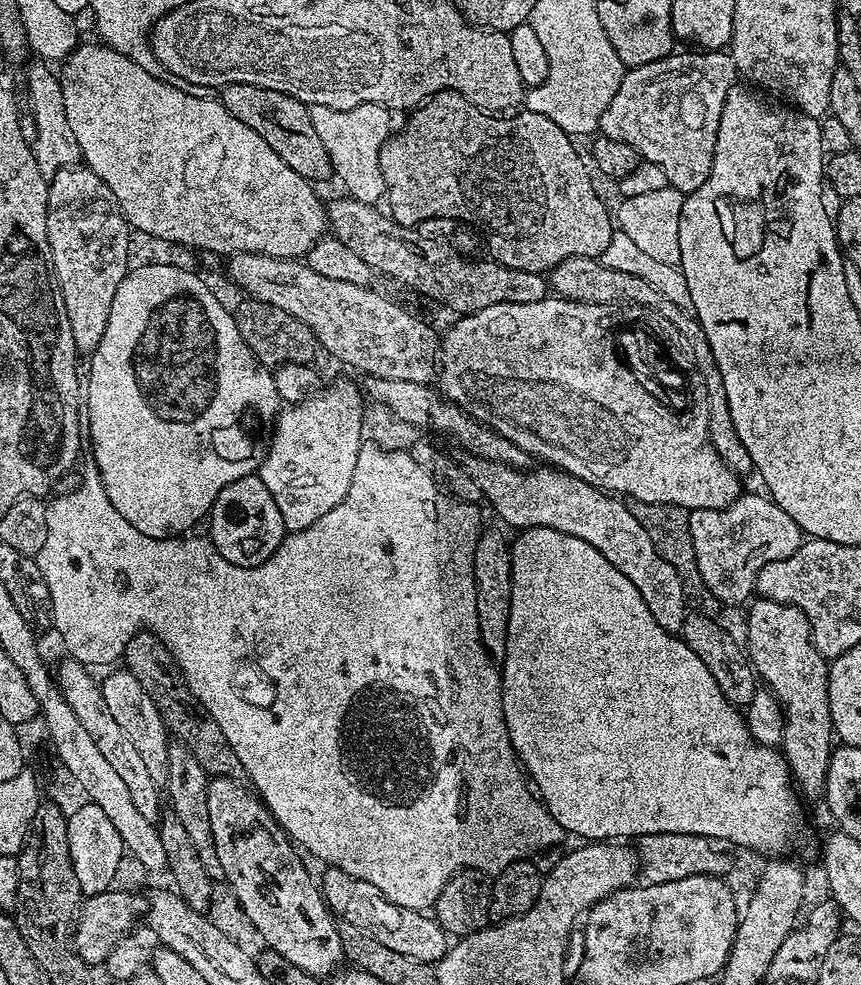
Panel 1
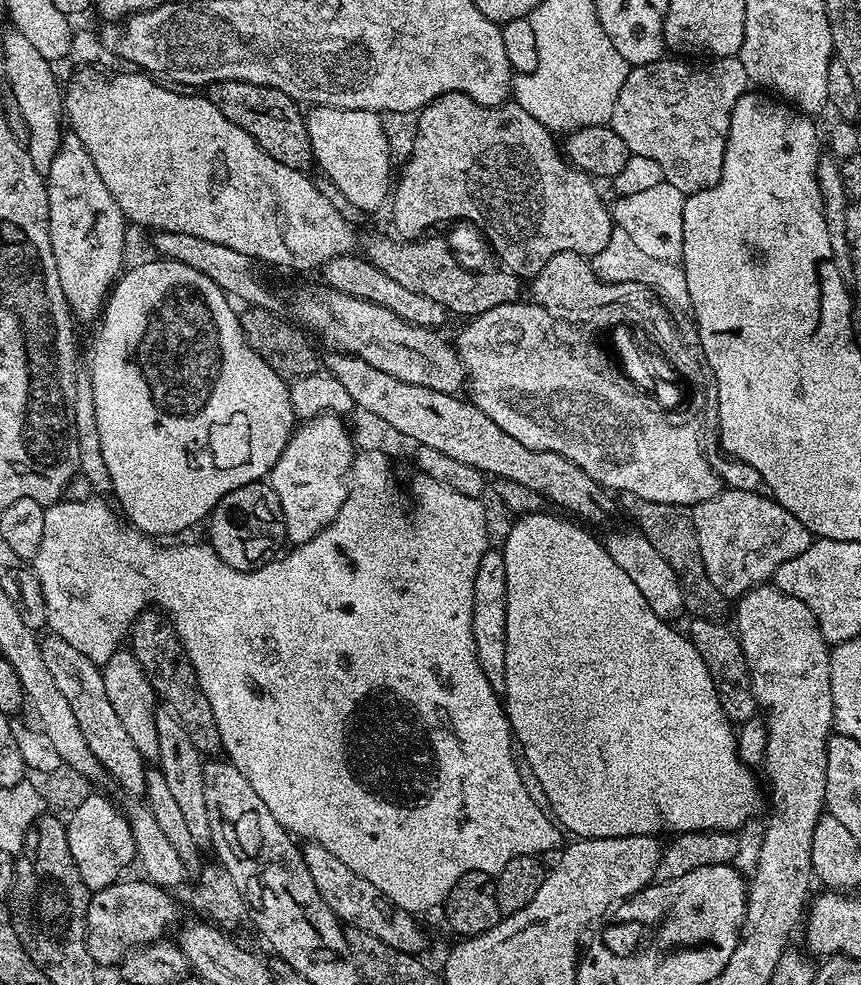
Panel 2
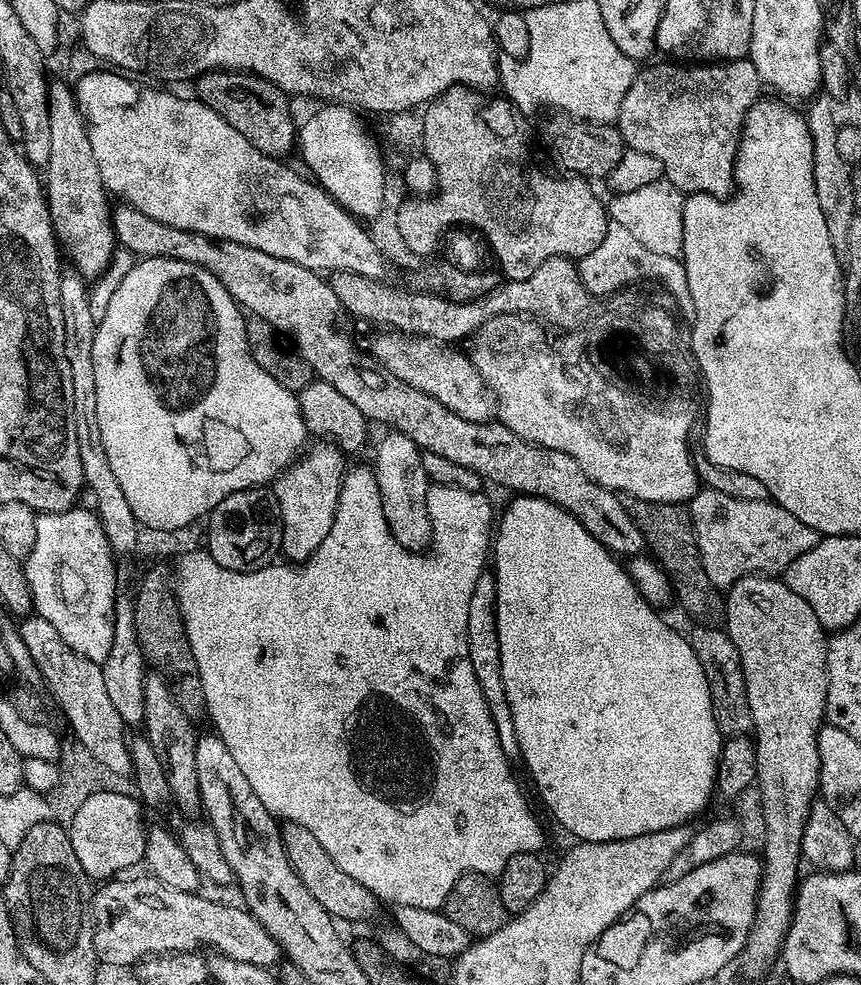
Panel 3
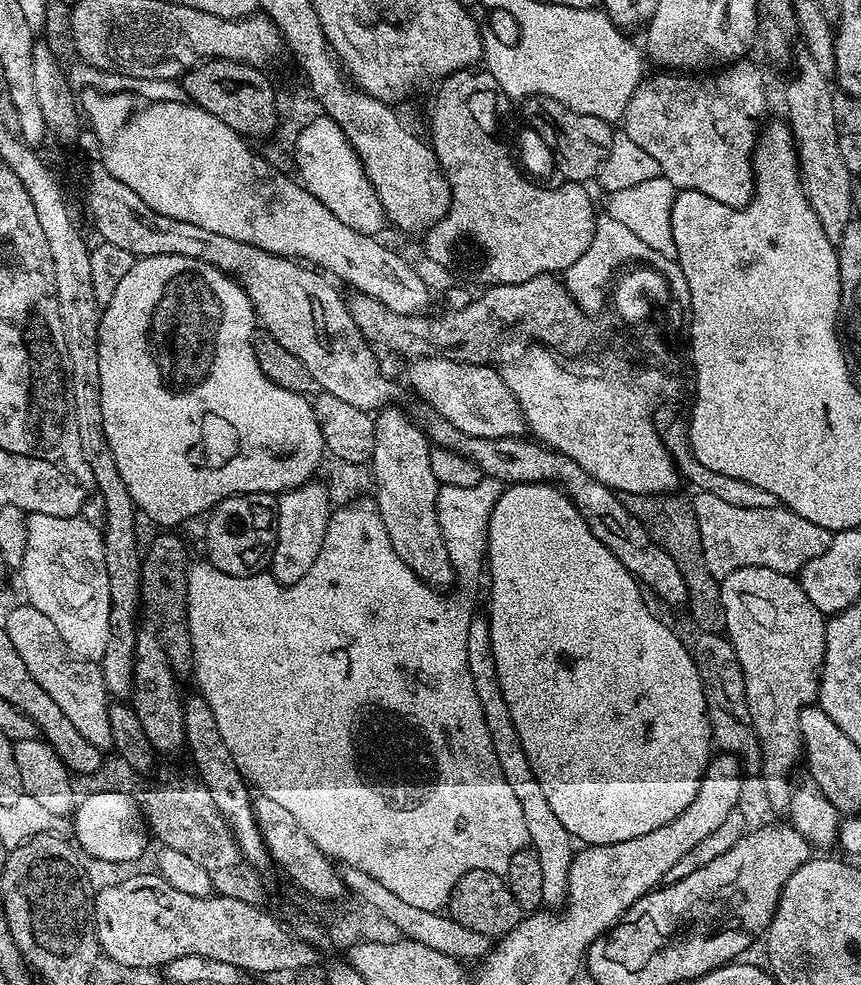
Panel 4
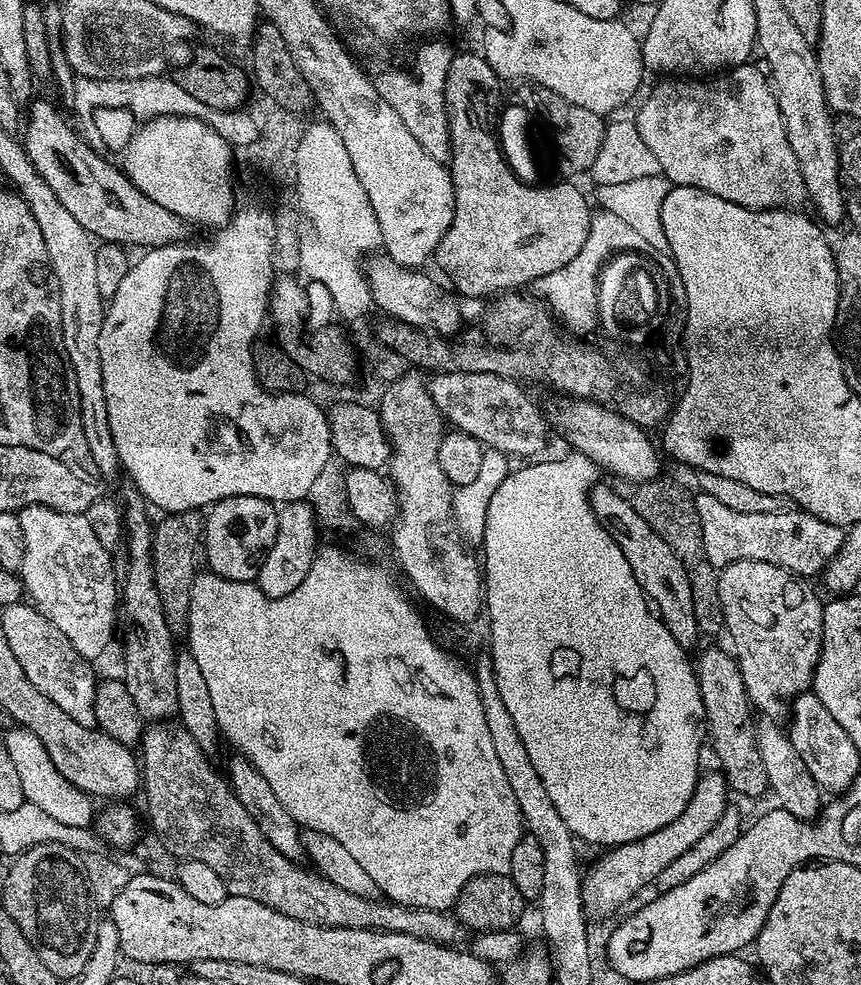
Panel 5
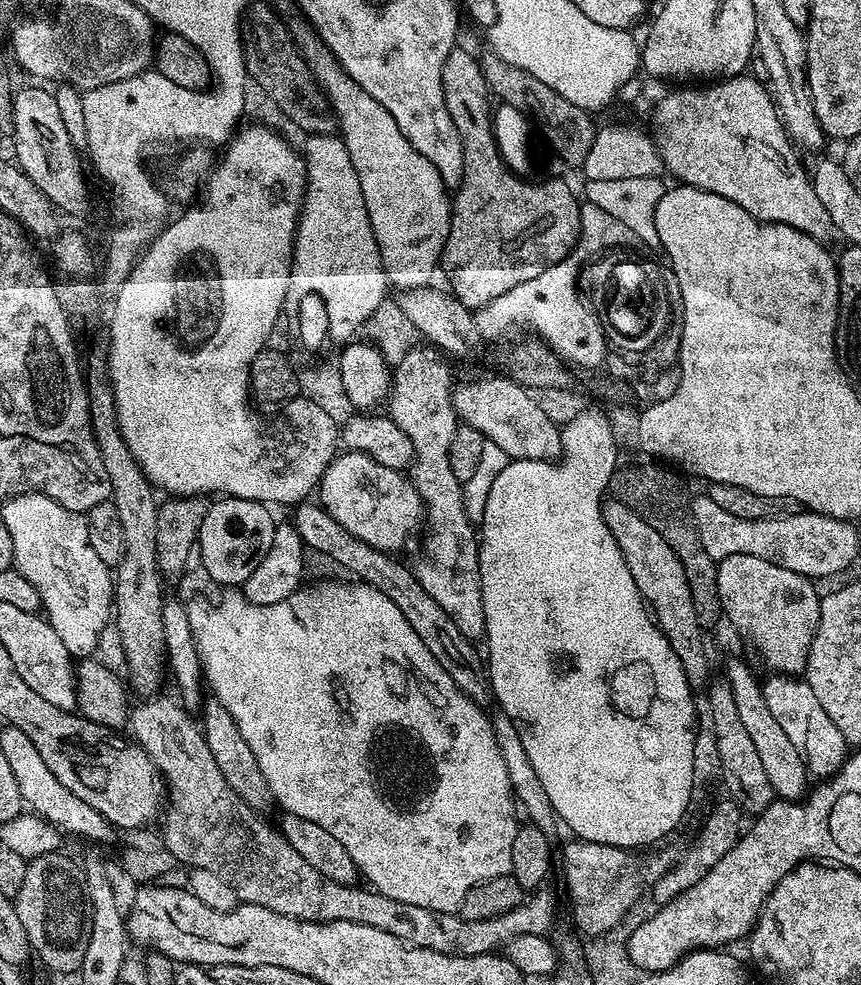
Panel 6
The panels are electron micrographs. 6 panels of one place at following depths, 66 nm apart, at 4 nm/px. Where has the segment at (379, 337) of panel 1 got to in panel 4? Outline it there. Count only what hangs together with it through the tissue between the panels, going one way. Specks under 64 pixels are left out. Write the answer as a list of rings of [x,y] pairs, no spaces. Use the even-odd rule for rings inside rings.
[[[424,356],[411,361],[408,384],[425,400],[431,411],[454,422],[458,430],[478,438],[523,437],[524,412],[518,406],[503,375],[488,364],[463,364],[445,356]]]

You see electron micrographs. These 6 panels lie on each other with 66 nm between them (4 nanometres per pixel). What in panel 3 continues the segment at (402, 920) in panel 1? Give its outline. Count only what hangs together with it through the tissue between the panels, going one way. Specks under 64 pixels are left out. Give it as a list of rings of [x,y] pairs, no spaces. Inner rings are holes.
[[[285,823],[280,829],[280,834],[290,866],[294,868],[298,878],[302,880],[307,890],[310,890],[310,894],[314,896],[315,901],[322,906],[323,910],[328,911],[333,918],[367,922],[372,920],[372,911],[378,907],[376,895],[366,890],[362,882],[354,882],[350,874],[345,874],[338,867],[338,862],[334,862],[334,858],[326,854],[322,842],[318,842],[318,838],[314,838],[314,834],[306,830],[306,826]]]

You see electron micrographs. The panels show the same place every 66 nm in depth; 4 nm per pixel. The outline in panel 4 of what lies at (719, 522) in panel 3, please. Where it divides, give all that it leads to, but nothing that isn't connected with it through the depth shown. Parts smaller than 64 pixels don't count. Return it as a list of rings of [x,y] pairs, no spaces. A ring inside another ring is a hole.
[[[697,491],[694,496],[690,503],[698,518],[706,566],[710,566],[710,574],[717,578],[729,576],[734,570],[742,570],[746,566],[796,574],[806,566],[806,562],[818,558],[818,554],[826,554],[832,541],[833,533],[827,532],[822,526],[814,526],[814,522],[806,522],[806,518],[783,506],[766,510],[742,510],[742,506],[730,506],[710,493]]]

